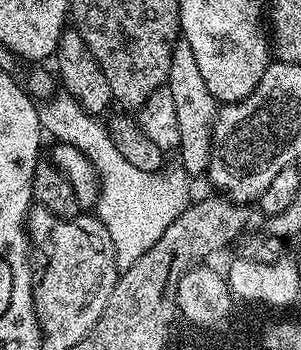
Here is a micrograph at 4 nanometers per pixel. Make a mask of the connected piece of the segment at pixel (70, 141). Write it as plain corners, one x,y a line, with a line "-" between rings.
58,94
46,104
39,109
41,129
47,135
49,133
53,141
81,150
98,171
99,200
94,210
97,219
109,231
117,271
124,272
158,242
170,223
180,217
191,203
190,177
179,164
165,165
161,171
146,171
131,165
114,146
107,127
97,117
82,110
72,96

